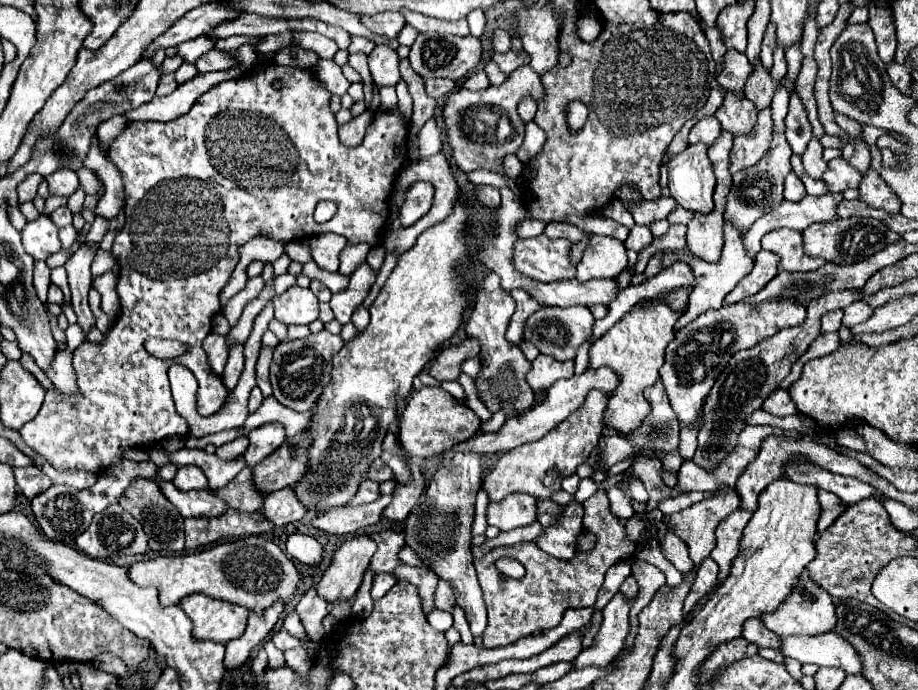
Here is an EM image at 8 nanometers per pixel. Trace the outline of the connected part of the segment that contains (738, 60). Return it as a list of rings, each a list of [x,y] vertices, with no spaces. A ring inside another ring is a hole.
[[[728,50],[724,56],[724,70],[718,74],[718,84],[724,90],[734,92],[738,98],[744,98],[746,76],[750,76],[750,62],[746,54]]]

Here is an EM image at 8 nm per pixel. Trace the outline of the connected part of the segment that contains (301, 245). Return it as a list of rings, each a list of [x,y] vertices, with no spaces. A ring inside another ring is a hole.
[[[292,240],[292,242],[288,242],[288,244],[284,246],[284,252],[290,256],[290,260],[300,262],[300,264],[312,260],[308,240]]]

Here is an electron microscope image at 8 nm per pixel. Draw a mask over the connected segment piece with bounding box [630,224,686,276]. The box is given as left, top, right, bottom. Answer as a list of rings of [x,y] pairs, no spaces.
[[[672,224],[664,236],[654,238],[652,244],[646,246],[646,248],[638,254],[638,260],[636,260],[636,264],[630,268],[630,274],[634,276],[636,272],[644,272],[646,262],[650,260],[650,256],[654,256],[654,254],[660,252],[660,250],[670,250],[670,248],[676,248],[676,250],[686,248],[686,226],[682,226],[682,224]]]

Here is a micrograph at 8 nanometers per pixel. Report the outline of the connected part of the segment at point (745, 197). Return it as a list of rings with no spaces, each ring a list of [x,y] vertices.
[[[778,86],[778,90],[774,92],[774,100],[772,100],[772,118],[774,118],[772,134],[774,134],[774,138],[772,138],[772,144],[770,144],[770,150],[766,152],[766,156],[756,166],[748,168],[748,170],[740,170],[732,176],[734,186],[728,196],[724,220],[734,224],[734,228],[738,228],[742,234],[748,232],[750,224],[754,224],[754,220],[764,216],[764,212],[770,212],[768,208],[762,208],[762,198],[764,198],[764,204],[773,206],[779,205],[784,200],[784,181],[792,171],[790,159],[793,154],[790,144],[786,142],[786,136],[784,136],[784,118],[788,112],[788,96],[790,96],[790,92],[784,86]]]

